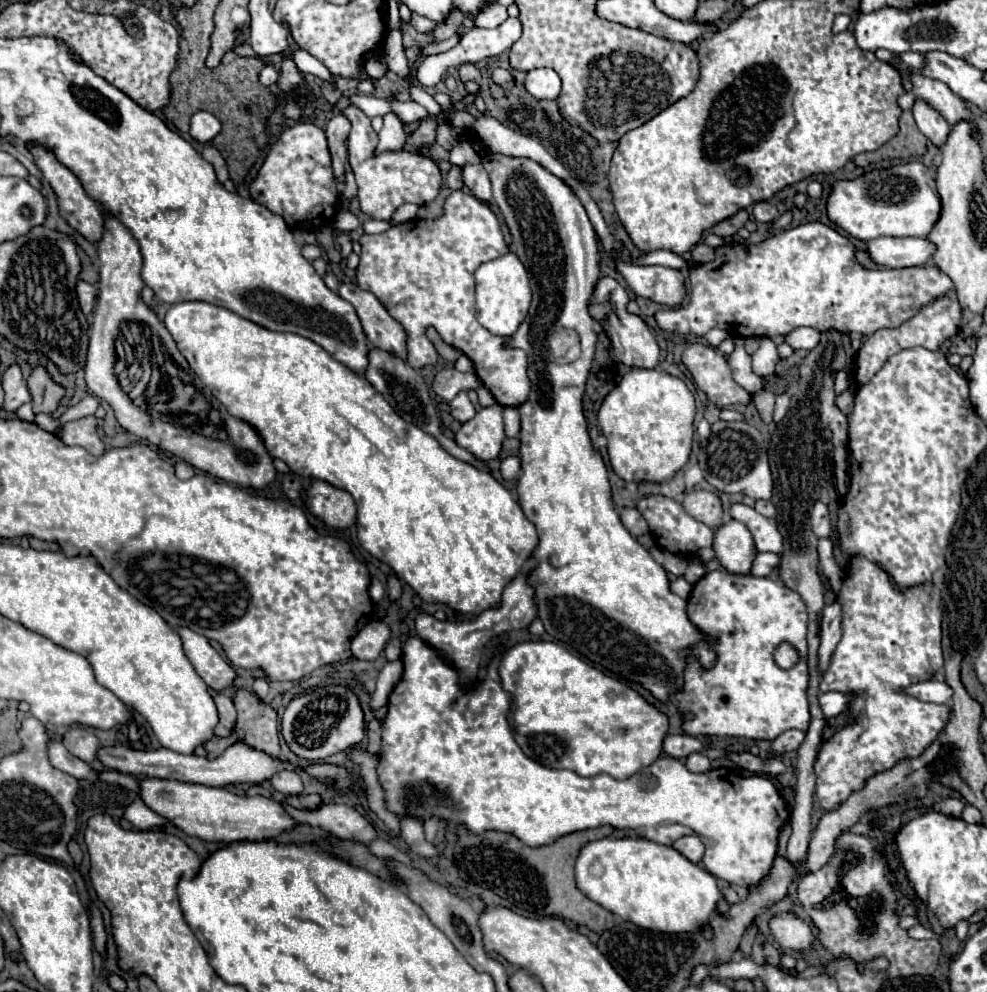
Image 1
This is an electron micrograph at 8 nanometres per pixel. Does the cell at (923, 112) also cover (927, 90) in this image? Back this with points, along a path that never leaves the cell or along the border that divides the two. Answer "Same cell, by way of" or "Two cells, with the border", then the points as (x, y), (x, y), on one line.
Two cells, with the border (911, 110), (915, 99), (922, 98), (922, 100), (934, 106), (936, 110), (939, 110), (951, 127)

